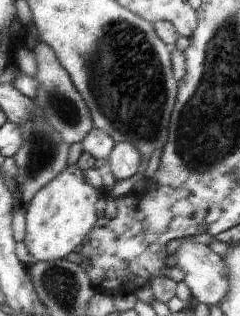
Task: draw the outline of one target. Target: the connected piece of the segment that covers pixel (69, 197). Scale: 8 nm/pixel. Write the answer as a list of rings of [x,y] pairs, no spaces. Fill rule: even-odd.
[[[76,165],[63,169],[24,206],[26,221],[23,242],[35,263],[65,259],[67,254],[81,247],[87,233],[97,222],[96,203],[99,191],[88,183],[84,173]]]

